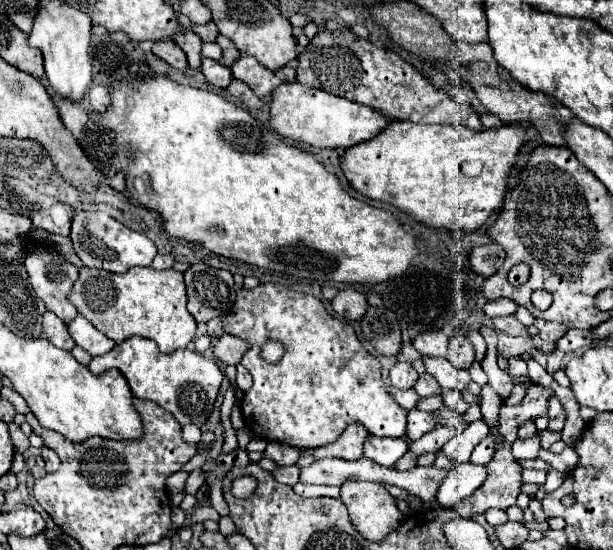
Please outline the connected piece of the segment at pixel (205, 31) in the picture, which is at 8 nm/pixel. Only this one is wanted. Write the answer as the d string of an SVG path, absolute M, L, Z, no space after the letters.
M215 22L213 24L205 24L205 26L193 26L191 30L197 32L203 42L215 42L215 38L219 34L219 30L215 28Z

